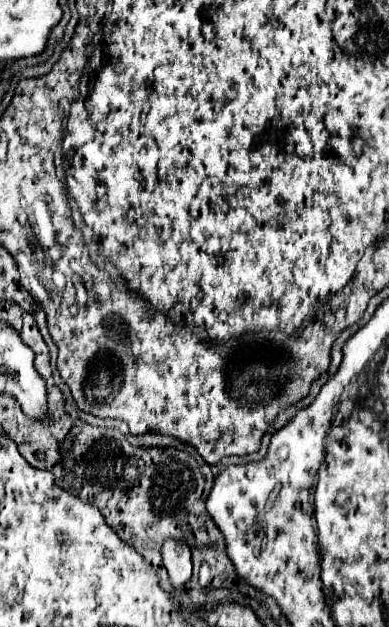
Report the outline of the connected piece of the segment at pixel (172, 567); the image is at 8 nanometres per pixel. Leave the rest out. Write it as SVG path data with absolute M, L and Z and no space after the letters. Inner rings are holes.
M166 541L162 547L164 567L168 571L170 583L176 591L184 591L192 577L192 561L190 561L190 549L184 543Z

